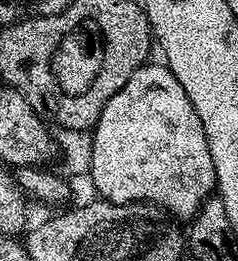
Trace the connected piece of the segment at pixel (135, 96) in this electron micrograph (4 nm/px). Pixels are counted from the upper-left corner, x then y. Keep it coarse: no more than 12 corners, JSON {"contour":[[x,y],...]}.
{"contour":[[165,63],[142,65],[92,130],[113,204],[193,218],[218,183]]}

